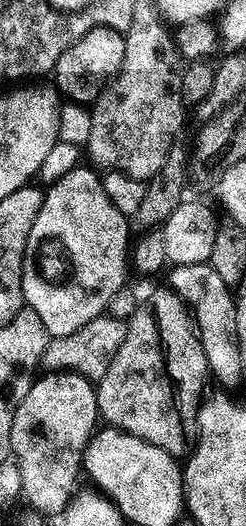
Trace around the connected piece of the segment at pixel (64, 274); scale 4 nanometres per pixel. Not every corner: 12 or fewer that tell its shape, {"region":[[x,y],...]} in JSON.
{"region":[[83,165],[45,187],[22,300],[51,338],[127,285],[127,215]]}

